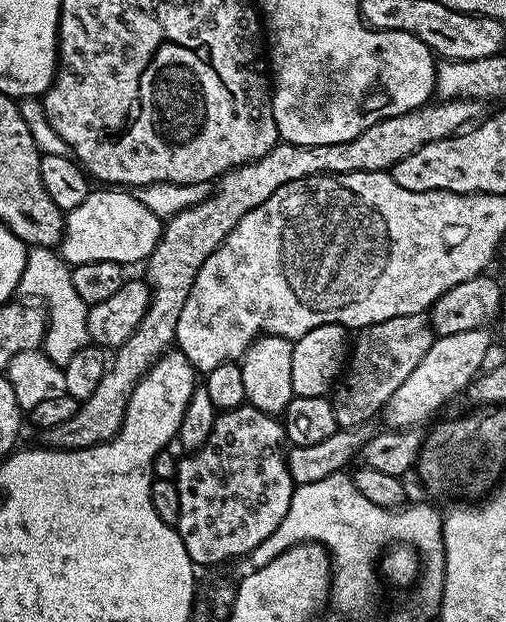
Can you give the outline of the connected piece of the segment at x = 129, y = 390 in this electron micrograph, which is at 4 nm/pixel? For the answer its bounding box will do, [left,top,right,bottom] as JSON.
[40,100,483,452]

